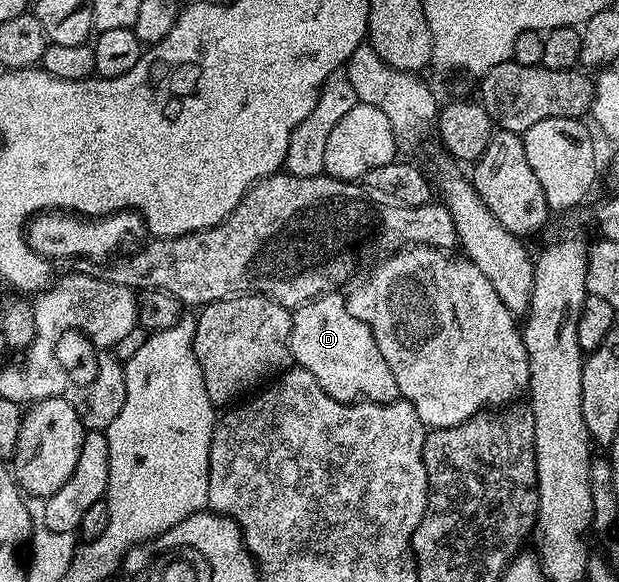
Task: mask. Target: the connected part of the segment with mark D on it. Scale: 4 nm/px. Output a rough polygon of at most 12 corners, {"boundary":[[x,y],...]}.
{"boundary":[[341,292],[293,310],[294,365],[332,399],[399,400]]}

